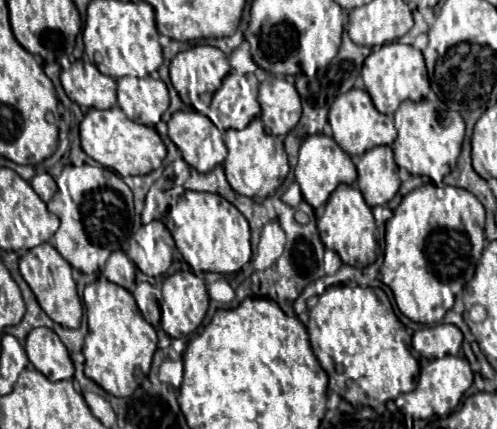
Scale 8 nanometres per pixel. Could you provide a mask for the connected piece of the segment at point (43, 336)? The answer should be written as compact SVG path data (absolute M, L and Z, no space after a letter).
M38 327L26 337L26 353L30 363L50 381L72 379L74 365L58 335L48 327Z

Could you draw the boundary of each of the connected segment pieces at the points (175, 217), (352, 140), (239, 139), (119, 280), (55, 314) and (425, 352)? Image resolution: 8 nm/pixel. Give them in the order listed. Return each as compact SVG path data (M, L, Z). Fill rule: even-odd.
M186 191L162 221L194 273L236 273L252 259L248 221L220 195Z
M350 89L344 95L338 95L330 107L328 121L334 131L334 141L348 155L362 155L366 149L374 149L378 145L392 145L396 139L396 129L390 115L382 115L376 111L370 95L362 89Z
M256 117L242 131L226 131L224 143L228 147L224 171L226 171L226 179L230 187L244 197L266 199L268 195L274 195L280 183L288 175L288 159L286 159L286 153L276 151L276 139L270 133L266 133L264 123Z
M114 251L112 259L108 259L104 267L104 277L128 291L134 291L136 285L136 265L126 257L124 251Z
M42 243L42 245L30 249L26 255L22 255L20 257L20 273L26 279L26 283L30 285L32 293L36 295L40 307L46 311L46 315L52 321L60 323L62 327L70 327L70 329L80 327L82 303L76 293L76 283L72 279L72 267L50 243Z
M434 325L414 333L412 347L426 359L442 359L446 355L458 355L462 347L462 331L456 325Z

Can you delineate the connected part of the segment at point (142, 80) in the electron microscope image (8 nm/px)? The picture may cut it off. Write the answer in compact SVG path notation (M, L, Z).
M159 67L146 77L122 77L122 79L118 79L118 105L120 105L120 109L128 115L128 119L132 119L136 123L142 123L142 125L148 125L148 127L154 127L156 123L160 123L162 113L168 109L168 89L160 81L158 70Z

